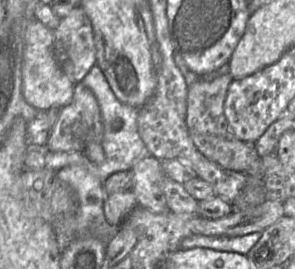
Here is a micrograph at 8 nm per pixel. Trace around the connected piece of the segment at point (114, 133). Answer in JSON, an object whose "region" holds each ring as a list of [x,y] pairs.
{"region":[[[94,64],[81,83],[89,88],[94,94],[101,114],[101,119],[104,127],[102,146],[105,152],[105,160],[101,164],[95,164],[90,161],[84,153],[69,152],[69,153],[47,153],[45,155],[46,166],[59,170],[62,167],[70,165],[79,165],[88,173],[95,176],[104,182],[111,174],[131,170],[132,166],[139,160],[150,155],[144,142],[142,141],[137,126],[137,108],[124,104],[117,99],[111,90],[106,77],[97,64]]]}

